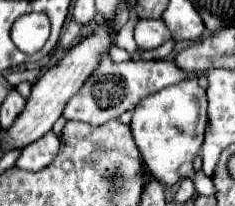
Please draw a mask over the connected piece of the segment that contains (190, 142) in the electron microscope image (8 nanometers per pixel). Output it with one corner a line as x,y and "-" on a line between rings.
185,79
183,83
165,87
139,101
133,111
131,131
135,145
151,175
165,187
177,185
183,177
193,175
193,161
201,151
207,127
207,93
197,79

